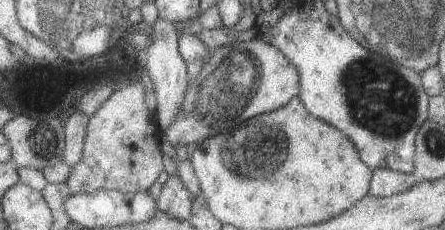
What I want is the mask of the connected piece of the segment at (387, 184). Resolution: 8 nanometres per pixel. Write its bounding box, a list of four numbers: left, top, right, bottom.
[369,168,420,197]

